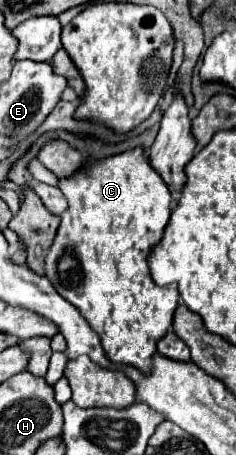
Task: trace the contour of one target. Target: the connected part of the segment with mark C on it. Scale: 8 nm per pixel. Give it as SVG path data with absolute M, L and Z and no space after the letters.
M142 146L84 164L72 176L60 178L58 188L68 200L68 210L62 214L56 238L46 252L44 274L58 294L80 310L90 328L100 336L102 348L112 362L132 364L138 370L148 372L150 358L156 352L156 342L168 332L168 328L172 328L172 316L178 306L176 284L158 286L152 280L146 262L148 250L160 240L170 218L170 190L162 176L152 168Z

